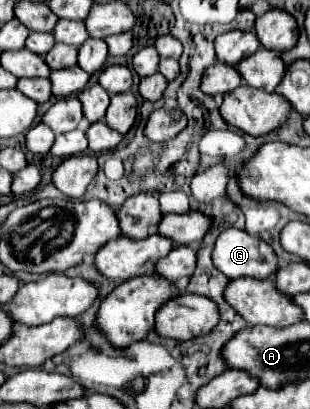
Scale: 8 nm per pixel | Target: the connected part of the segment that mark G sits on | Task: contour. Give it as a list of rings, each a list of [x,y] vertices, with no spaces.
[[[226,228],[212,252],[214,266],[228,278],[272,278],[280,258],[270,244],[238,228]]]

